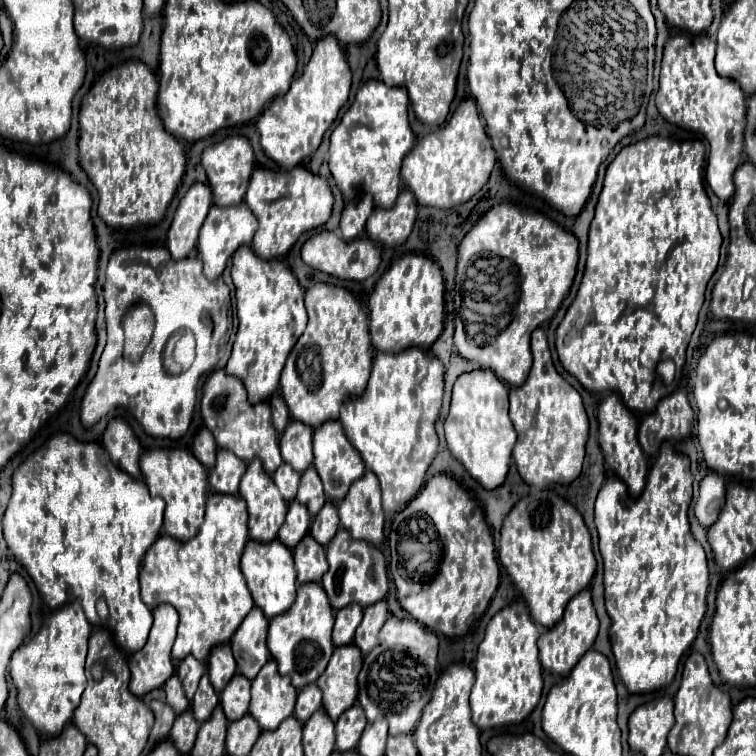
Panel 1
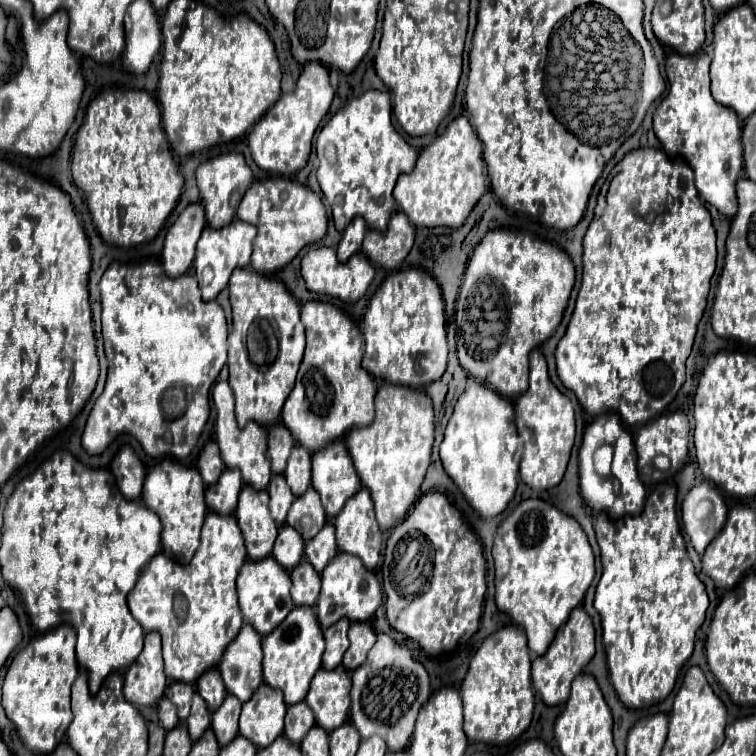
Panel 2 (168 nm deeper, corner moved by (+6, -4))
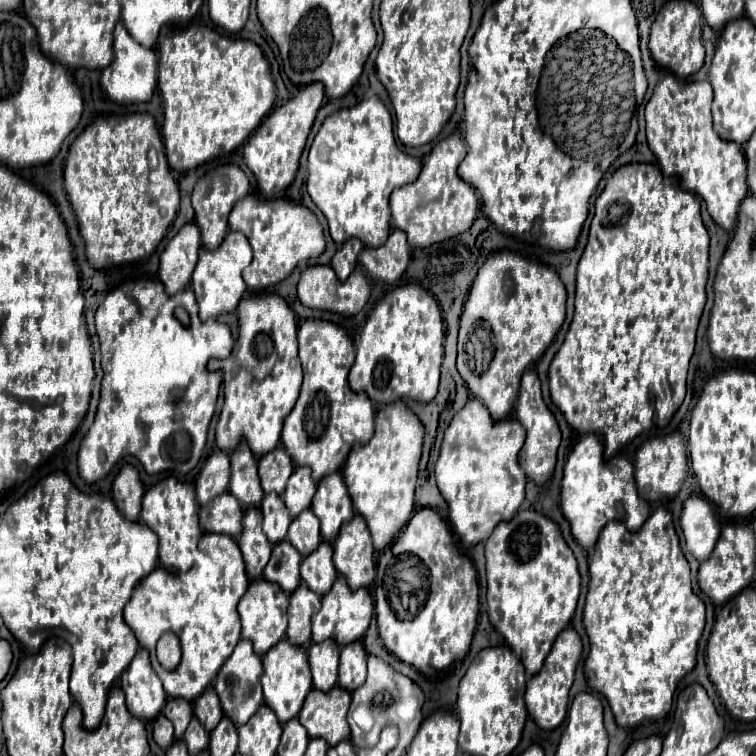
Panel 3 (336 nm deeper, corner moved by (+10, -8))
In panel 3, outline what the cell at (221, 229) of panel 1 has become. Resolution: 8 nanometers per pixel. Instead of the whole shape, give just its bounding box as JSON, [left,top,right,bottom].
[192,230,252,320]

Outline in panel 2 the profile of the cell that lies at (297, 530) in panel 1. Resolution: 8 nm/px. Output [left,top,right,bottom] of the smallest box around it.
[272,526,304,570]

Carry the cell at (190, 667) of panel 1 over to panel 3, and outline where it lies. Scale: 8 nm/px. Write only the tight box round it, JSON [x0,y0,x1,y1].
[162,698,192,738]

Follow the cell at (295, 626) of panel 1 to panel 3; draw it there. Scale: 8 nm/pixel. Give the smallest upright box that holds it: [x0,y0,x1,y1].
[262,638,312,724]

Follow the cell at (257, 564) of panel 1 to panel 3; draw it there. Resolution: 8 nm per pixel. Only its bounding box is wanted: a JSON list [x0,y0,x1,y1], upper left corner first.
[238,578,288,654]

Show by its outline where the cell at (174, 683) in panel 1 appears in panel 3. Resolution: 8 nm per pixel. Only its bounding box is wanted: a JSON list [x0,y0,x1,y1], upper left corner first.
[152,714,174,748]

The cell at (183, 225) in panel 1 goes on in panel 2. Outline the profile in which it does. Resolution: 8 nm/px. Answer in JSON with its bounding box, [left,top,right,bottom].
[162,204,206,278]

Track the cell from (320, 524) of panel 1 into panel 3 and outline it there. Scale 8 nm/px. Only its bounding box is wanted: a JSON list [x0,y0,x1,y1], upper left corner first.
[302,540,338,596]

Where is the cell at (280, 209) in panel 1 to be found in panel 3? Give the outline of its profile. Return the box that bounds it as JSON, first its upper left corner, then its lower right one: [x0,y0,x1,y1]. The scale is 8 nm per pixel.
[228,194,326,290]

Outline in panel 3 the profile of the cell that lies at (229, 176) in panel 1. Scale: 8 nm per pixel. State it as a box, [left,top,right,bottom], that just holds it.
[192,164,250,250]

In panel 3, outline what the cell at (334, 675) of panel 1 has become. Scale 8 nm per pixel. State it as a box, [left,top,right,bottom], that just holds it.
[298,686,350,746]

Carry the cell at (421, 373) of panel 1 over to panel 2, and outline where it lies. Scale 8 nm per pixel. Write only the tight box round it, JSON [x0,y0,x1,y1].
[344,384,434,530]

